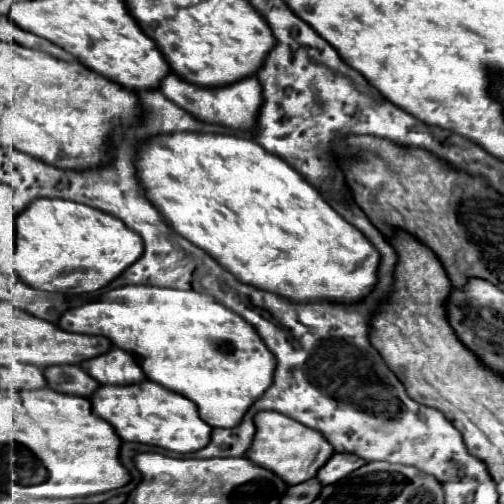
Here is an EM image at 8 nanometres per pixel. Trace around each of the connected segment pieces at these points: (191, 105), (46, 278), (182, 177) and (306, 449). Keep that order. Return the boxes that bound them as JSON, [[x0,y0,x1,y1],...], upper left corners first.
[[160,74,264,134],[14,198,144,295],[136,132,380,306],[246,412,334,484]]

